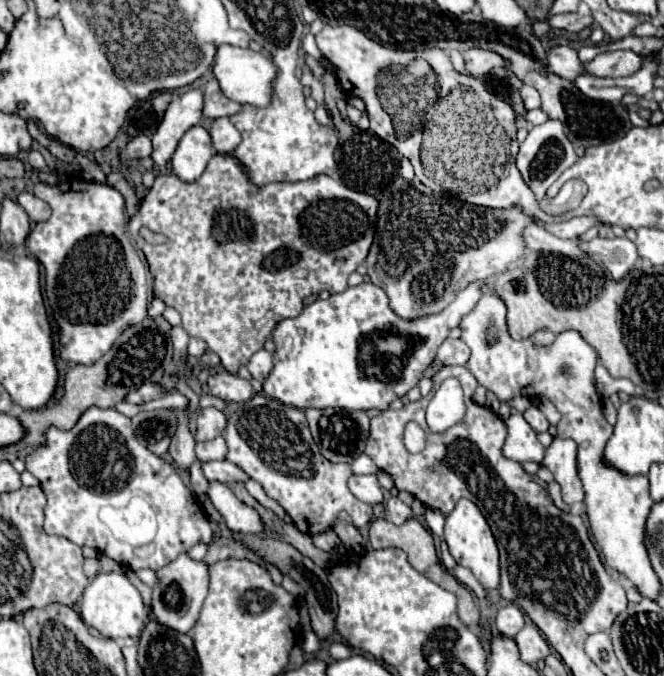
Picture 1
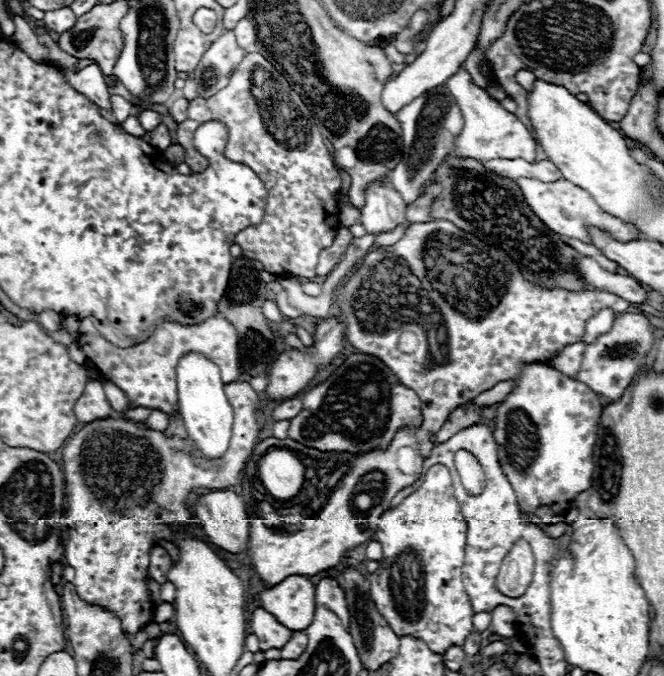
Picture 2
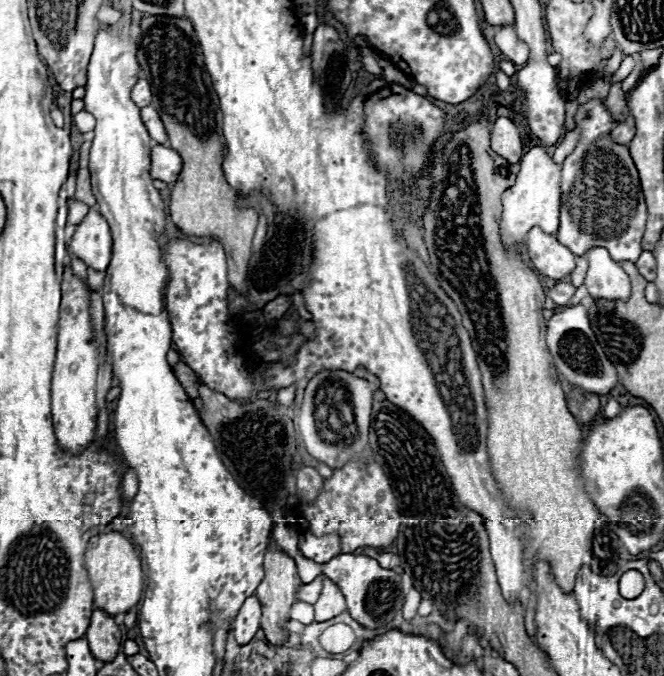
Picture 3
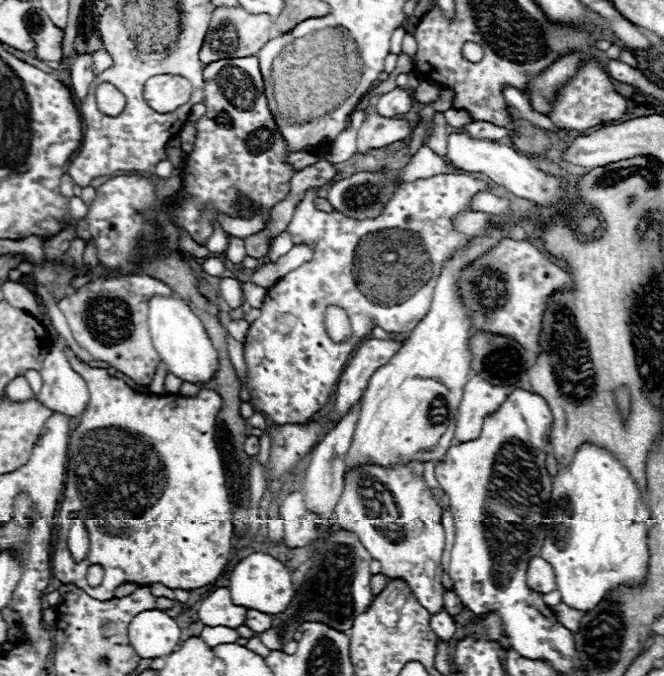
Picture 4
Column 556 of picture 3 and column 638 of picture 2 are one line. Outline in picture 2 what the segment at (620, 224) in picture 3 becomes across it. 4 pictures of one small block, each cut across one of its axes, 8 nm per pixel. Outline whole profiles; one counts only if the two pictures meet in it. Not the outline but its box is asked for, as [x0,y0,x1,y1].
[516,178,642,244]

